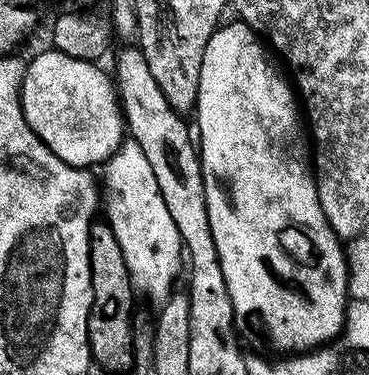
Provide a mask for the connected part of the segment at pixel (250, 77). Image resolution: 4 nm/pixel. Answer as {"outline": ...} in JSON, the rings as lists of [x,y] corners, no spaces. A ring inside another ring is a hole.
{"outline":[[[234,20],[220,25],[213,32],[209,44],[205,44],[205,60],[201,60],[201,80],[193,111],[194,117],[199,117],[197,126],[197,149],[199,163],[203,169],[205,184],[205,204],[209,212],[209,228],[213,232],[213,244],[217,248],[217,256],[221,260],[221,272],[225,276],[225,284],[229,288],[231,303],[235,309],[236,319],[256,318],[263,334],[276,346],[279,352],[310,352],[324,344],[330,344],[343,333],[347,320],[347,256],[341,239],[329,228],[329,220],[325,220],[325,212],[319,203],[313,170],[303,161],[309,158],[309,138],[301,121],[301,106],[297,101],[296,91],[292,83],[287,82],[271,67],[267,59],[269,50],[251,27],[242,20]]]}

